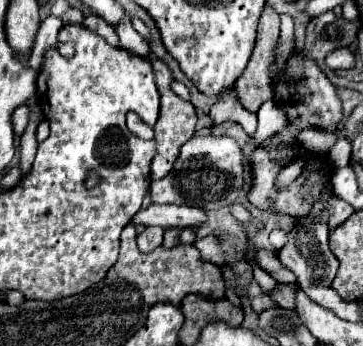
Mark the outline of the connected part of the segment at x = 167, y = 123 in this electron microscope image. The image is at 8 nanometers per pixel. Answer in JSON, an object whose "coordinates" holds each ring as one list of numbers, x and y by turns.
{"coordinates":[[151,61,151,65,155,67,155,79,157,79,157,87,159,87,159,93,161,93,161,113,159,113,159,119,157,119,157,123,153,127,157,153,155,153,153,161,151,161,151,179,161,179,163,175,167,175,167,171,171,171,171,167,173,167,173,163,177,159,179,147,187,139,193,137,195,123,197,123,197,113,195,113,195,107,189,101,183,101,179,95,173,93,173,89,171,89,171,83,175,81,173,71,163,61]]}

